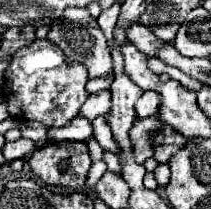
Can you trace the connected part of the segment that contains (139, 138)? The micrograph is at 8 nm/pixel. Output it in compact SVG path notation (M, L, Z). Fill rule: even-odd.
M147 118L147 120L137 120L129 132L135 160L143 164L147 158L151 158L151 146L149 146L149 134L159 128L159 118Z

